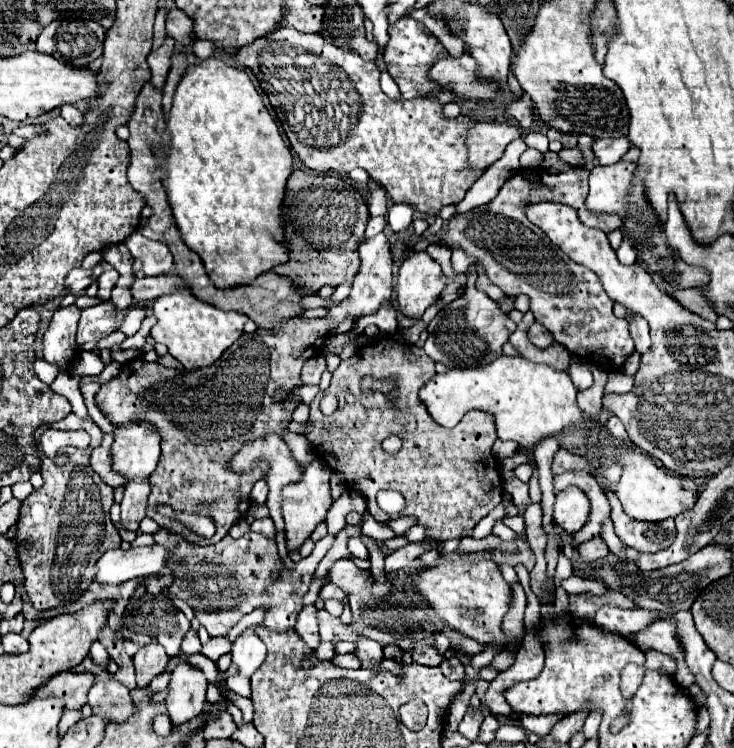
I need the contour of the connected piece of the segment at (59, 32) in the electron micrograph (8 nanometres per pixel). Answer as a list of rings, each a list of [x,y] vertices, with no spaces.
[[[54,20],[40,32],[40,36],[34,44],[36,44],[38,52],[46,52],[64,64],[90,66],[94,60],[98,60],[102,56],[104,28],[100,24],[96,24],[96,20]]]

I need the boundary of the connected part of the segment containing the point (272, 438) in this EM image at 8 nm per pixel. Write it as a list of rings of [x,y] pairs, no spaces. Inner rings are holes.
[[[268,434],[268,436],[262,436],[262,440],[252,440],[248,444],[244,444],[244,448],[240,448],[240,452],[232,454],[230,460],[228,460],[228,466],[232,468],[232,472],[236,474],[244,474],[244,472],[252,472],[256,466],[266,466],[268,470],[262,474],[262,478],[266,480],[268,484],[268,500],[266,500],[266,506],[269,508],[269,515],[272,518],[276,530],[285,532],[285,524],[281,514],[281,490],[284,484],[290,484],[290,482],[296,482],[300,480],[300,464],[292,458],[292,454],[288,452],[284,440],[276,434]]]

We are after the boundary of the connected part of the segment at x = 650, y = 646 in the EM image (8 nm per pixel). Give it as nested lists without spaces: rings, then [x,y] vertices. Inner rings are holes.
[[[672,620],[654,622],[654,624],[646,626],[644,630],[632,634],[632,640],[642,652],[658,650],[662,654],[668,654],[668,656],[676,658],[678,660],[678,670],[680,670],[680,686],[686,688],[686,686],[694,684],[694,676],[690,674],[690,670],[684,664],[682,648],[676,640],[676,624]]]

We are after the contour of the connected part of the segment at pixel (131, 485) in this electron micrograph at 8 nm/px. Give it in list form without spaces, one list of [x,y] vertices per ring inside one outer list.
[[[132,480],[126,484],[124,498],[120,502],[122,514],[120,514],[120,526],[124,530],[138,530],[140,520],[146,516],[146,500],[150,494],[150,482],[148,480]]]

